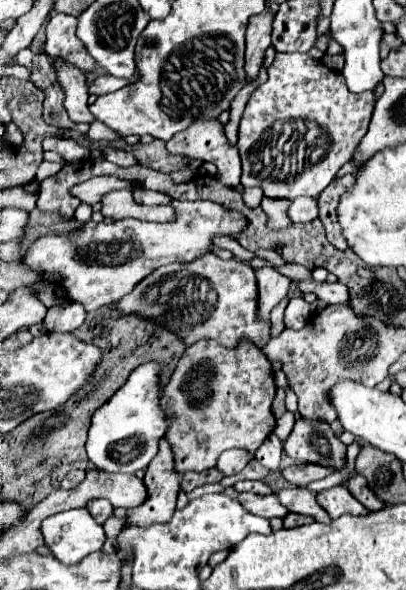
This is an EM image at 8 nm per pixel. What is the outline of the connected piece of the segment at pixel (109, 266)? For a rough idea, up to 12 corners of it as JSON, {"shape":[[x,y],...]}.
{"shape":[[172,200],[166,224],[90,220],[26,264],[98,310],[158,266],[200,258],[246,216]]}

